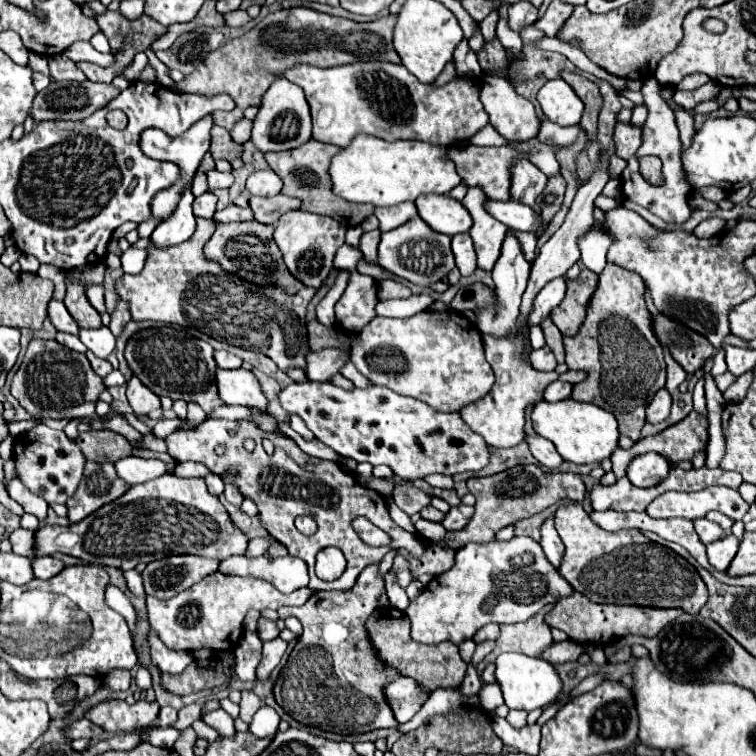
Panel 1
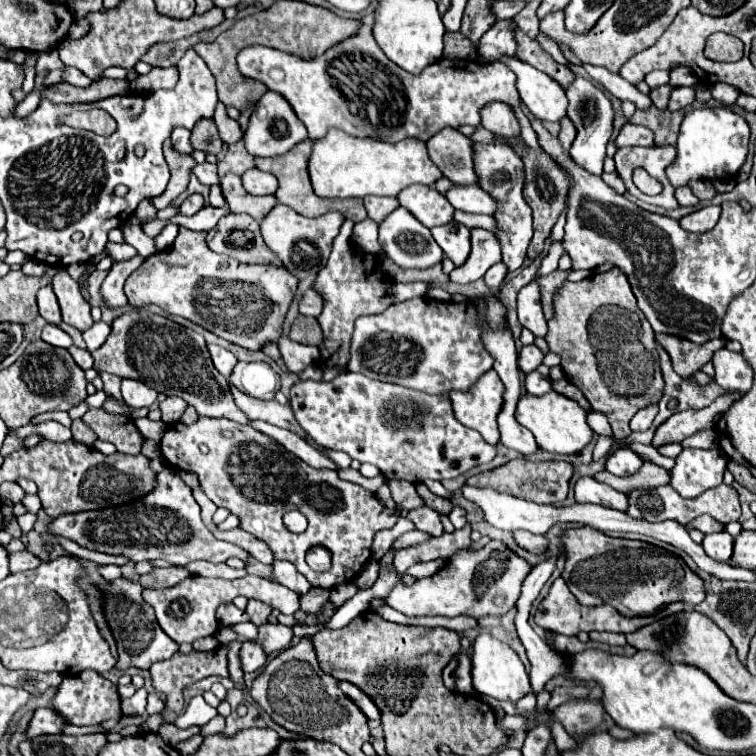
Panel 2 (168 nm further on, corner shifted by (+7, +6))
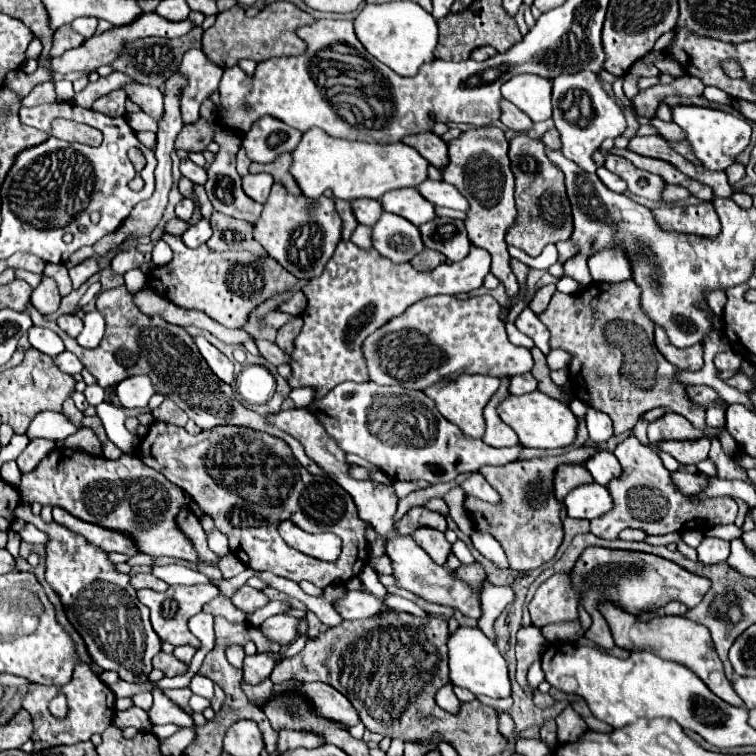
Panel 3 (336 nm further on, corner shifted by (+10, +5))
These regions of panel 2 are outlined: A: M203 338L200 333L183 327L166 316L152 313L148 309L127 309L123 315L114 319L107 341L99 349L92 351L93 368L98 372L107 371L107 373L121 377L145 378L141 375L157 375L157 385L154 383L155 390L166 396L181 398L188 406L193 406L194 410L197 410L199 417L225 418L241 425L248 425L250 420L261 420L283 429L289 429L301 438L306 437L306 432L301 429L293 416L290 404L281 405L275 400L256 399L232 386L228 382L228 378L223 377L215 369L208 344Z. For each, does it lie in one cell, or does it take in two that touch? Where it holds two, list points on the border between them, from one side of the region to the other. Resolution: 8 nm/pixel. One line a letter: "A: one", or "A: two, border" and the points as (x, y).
A: two, border (231, 385), (229, 389), (234, 403), (249, 420)

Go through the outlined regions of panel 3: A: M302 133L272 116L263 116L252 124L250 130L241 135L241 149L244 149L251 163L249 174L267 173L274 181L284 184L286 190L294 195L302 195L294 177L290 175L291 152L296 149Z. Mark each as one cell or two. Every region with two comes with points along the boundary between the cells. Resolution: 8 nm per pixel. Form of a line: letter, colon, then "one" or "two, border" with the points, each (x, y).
A: two, border (290, 153), (283, 152), (268, 163), (251, 162)

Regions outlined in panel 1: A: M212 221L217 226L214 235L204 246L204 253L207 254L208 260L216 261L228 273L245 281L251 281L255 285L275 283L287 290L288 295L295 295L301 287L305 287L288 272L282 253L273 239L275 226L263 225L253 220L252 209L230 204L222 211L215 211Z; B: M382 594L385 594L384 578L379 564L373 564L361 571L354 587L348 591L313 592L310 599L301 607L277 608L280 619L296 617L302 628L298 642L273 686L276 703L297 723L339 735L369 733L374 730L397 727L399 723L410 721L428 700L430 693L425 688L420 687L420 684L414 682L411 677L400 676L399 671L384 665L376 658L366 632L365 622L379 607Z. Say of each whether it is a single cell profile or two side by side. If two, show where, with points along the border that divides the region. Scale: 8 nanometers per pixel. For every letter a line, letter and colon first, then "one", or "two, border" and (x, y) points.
A: two, border (252, 220), (228, 221), (217, 224)
B: two, border (400, 676), (393, 678), (382, 688), (387, 706), (397, 723)

